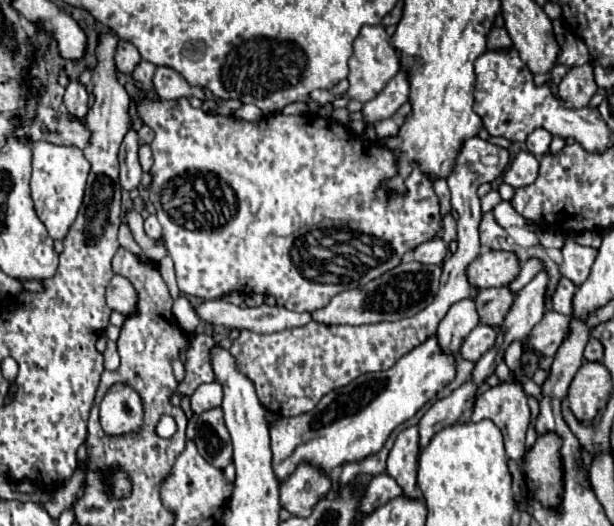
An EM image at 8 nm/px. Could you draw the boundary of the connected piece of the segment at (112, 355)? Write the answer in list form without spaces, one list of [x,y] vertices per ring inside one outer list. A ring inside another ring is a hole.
[[[108,341],[108,347],[104,351],[104,369],[118,371],[118,367],[120,367],[120,357],[118,357],[118,351],[116,351],[116,343]]]

